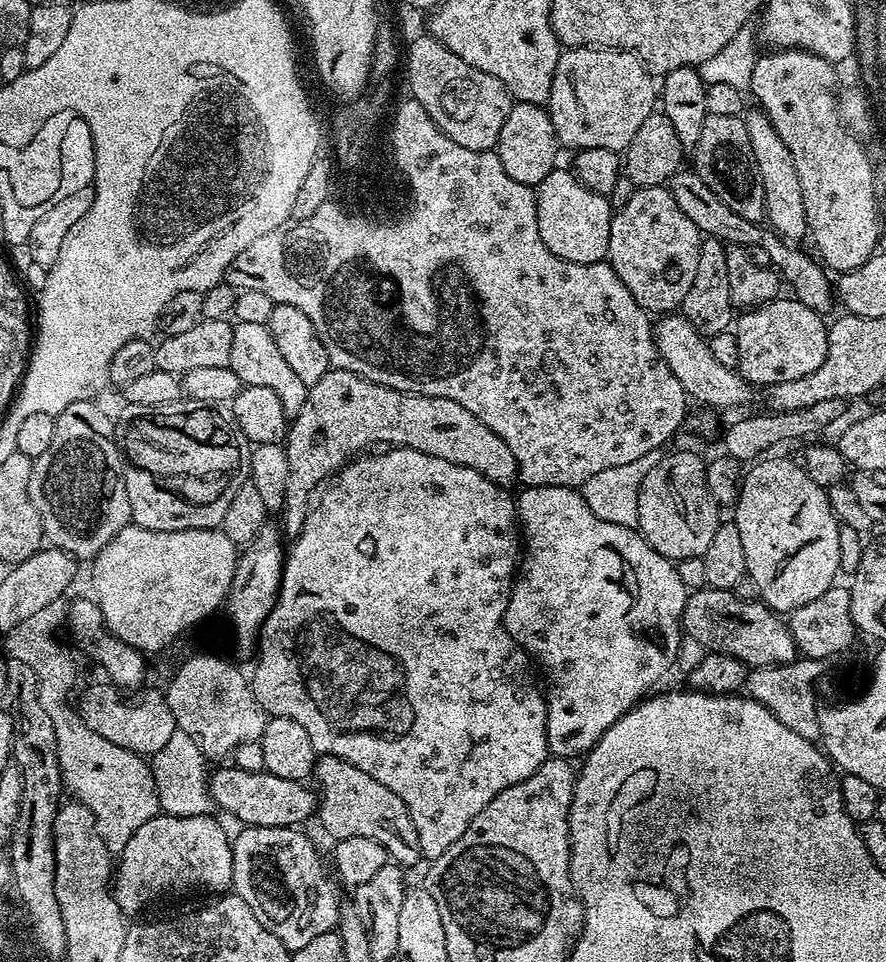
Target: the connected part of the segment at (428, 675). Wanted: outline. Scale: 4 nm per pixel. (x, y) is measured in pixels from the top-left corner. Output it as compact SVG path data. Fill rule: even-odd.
M389 447L349 460L323 485L299 536L295 537L293 544L296 545L293 548L291 545L287 553L280 596L260 628L256 669L250 672L252 692L269 717L294 718L294 722L306 726L306 734L310 734L317 754L348 760L358 766L358 770L366 770L370 778L378 778L382 786L394 790L394 794L406 802L414 830L418 830L420 855L428 862L446 854L446 850L466 834L473 818L498 793L530 778L550 756L548 701L541 685L539 688L532 677L529 653L504 629L506 606L518 572L516 502L504 492L507 491L501 485L490 482L478 474L478 470L422 454L413 448Z

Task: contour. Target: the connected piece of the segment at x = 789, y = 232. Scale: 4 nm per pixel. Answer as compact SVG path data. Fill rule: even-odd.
M759 110L745 111L742 119L746 126L746 134L750 134L750 150L754 150L754 162L758 166L758 174L762 178L762 194L766 198L764 211L767 223L776 235L788 242L800 242L808 236L806 210L802 202L802 186L798 178L798 170L794 170L792 151L778 138L778 130L770 126L770 118Z

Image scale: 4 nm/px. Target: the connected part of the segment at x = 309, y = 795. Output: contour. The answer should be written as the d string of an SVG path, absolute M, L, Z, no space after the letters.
M235 766L220 768L208 777L208 789L217 809L229 812L239 823L254 828L295 828L303 820L313 819L318 796L299 780L278 778L269 772L251 772Z

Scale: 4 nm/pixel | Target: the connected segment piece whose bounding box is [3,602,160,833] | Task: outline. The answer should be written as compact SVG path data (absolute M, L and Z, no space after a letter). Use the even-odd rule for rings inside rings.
M57 602L46 606L30 618L18 622L14 630L3 637L4 648L12 655L11 659L22 666L30 666L36 683L38 702L42 711L50 717L54 725L54 738L58 742L58 762L64 771L64 786L73 792L79 803L86 805L96 815L97 821L128 820L129 833L138 830L142 822L150 822L160 812L158 794L154 786L152 769L145 757L137 752L114 746L106 742L86 722L82 722L79 711L68 701L72 692L72 683L76 680L76 668L66 653L60 652L56 641L56 631L65 627L68 610L63 603Z

